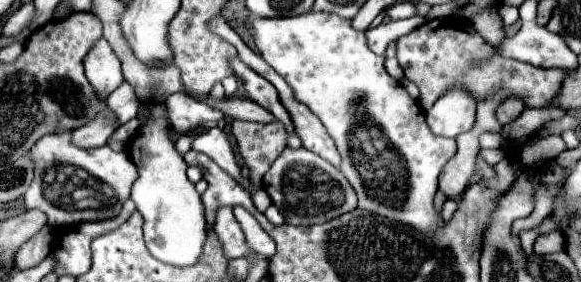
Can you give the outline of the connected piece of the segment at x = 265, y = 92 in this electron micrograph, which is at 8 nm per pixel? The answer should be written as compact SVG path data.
M233 56L233 58L229 60L229 64L231 64L231 68L233 68L233 74L235 74L239 80L243 80L243 86L245 86L249 98L251 98L253 102L261 104L263 108L267 108L279 122L285 124L287 132L291 134L291 132L293 132L293 124L291 124L291 118L289 118L289 114L287 114L287 110L281 106L281 102L279 102L279 98L277 98L277 94L275 94L275 92L277 92L275 86L273 86L271 82L267 82L265 78L261 78L261 76L259 76L255 70L251 70L247 64L243 64L241 58L237 58L237 56Z

